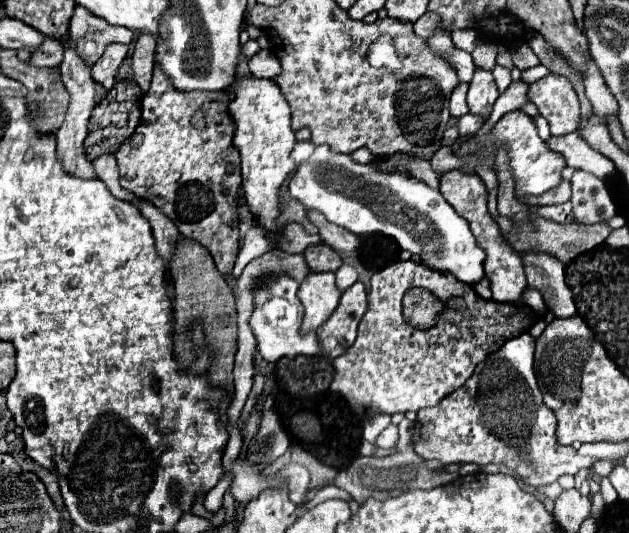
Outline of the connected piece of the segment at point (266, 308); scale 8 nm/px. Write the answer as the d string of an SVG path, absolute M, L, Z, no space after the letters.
M263 276L259 280L259 288L255 290L255 310L251 314L251 330L257 338L257 348L267 362L275 362L283 356L299 356L299 354L319 354L319 340L317 332L311 330L307 334L301 334L301 322L303 322L303 304L297 298L297 282L289 276Z

